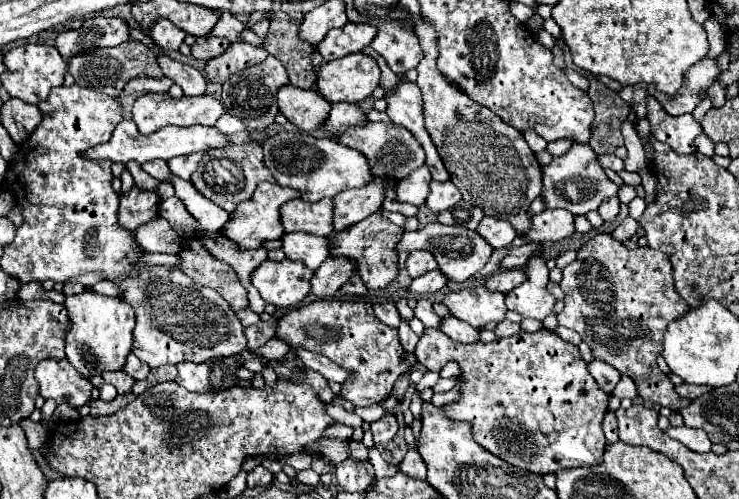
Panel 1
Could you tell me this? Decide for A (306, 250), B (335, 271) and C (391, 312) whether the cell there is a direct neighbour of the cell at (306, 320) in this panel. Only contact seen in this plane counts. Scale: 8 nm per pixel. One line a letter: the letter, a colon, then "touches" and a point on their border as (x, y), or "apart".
A: apart
B: touches (327, 297)
C: touches (382, 322)

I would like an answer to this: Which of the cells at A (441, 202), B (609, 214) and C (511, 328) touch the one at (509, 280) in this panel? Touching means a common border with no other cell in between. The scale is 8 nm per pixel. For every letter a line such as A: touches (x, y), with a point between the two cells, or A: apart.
A: apart
B: apart
C: apart

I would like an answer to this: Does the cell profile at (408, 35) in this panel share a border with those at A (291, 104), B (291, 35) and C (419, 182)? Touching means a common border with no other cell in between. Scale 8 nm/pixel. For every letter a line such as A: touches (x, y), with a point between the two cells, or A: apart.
A: apart
B: apart
C: apart

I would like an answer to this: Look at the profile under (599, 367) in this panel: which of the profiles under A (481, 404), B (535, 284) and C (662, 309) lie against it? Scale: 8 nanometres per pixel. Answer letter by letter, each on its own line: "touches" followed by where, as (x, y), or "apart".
A: touches (595, 381)
B: apart
C: touches (608, 364)

